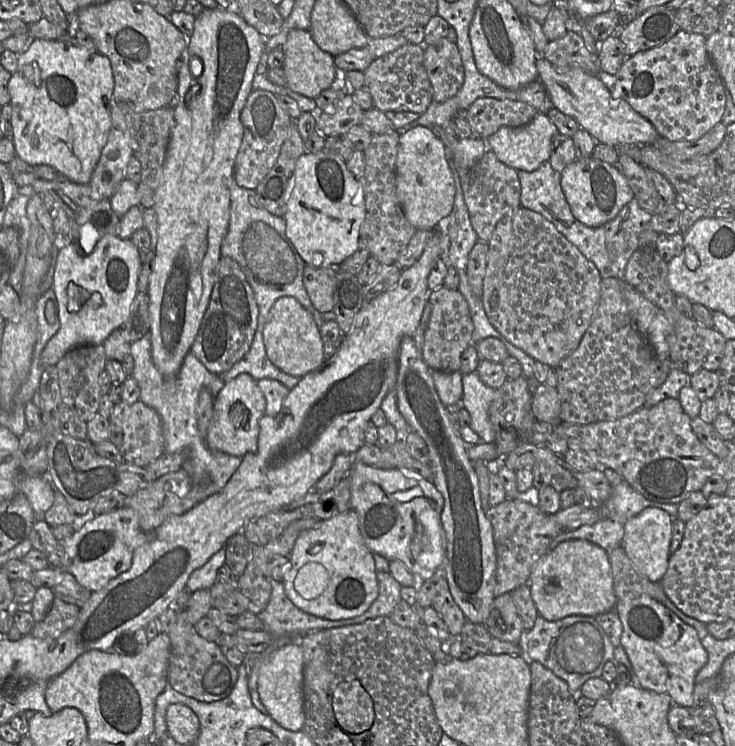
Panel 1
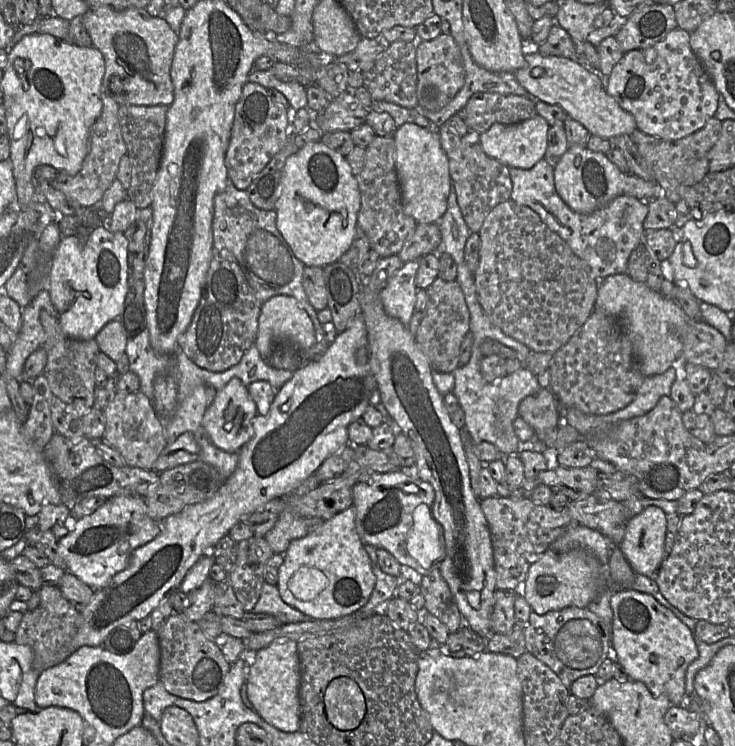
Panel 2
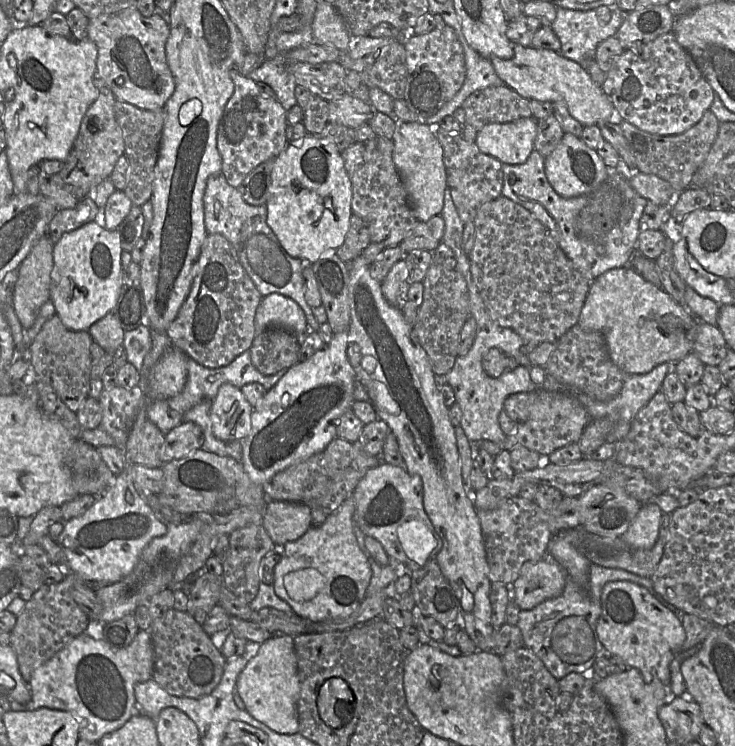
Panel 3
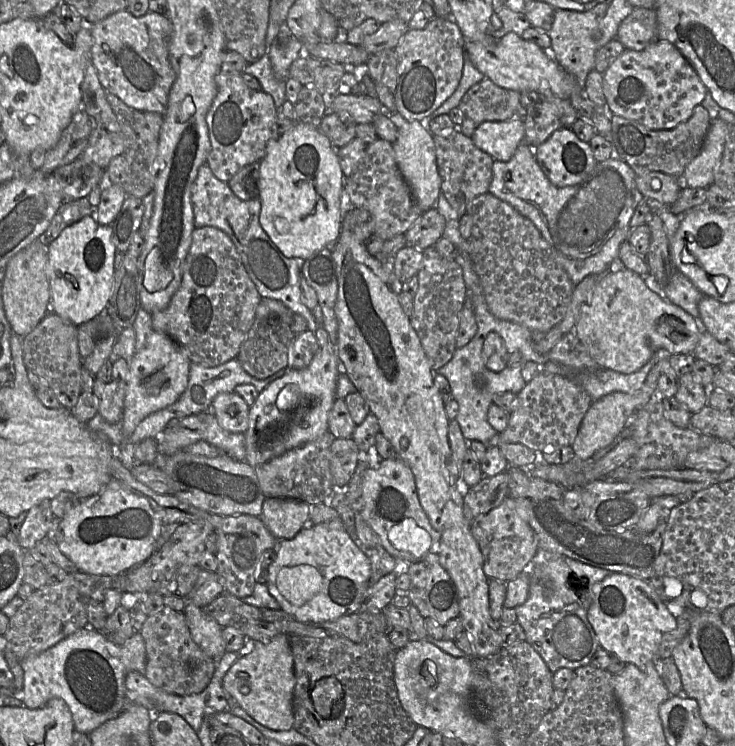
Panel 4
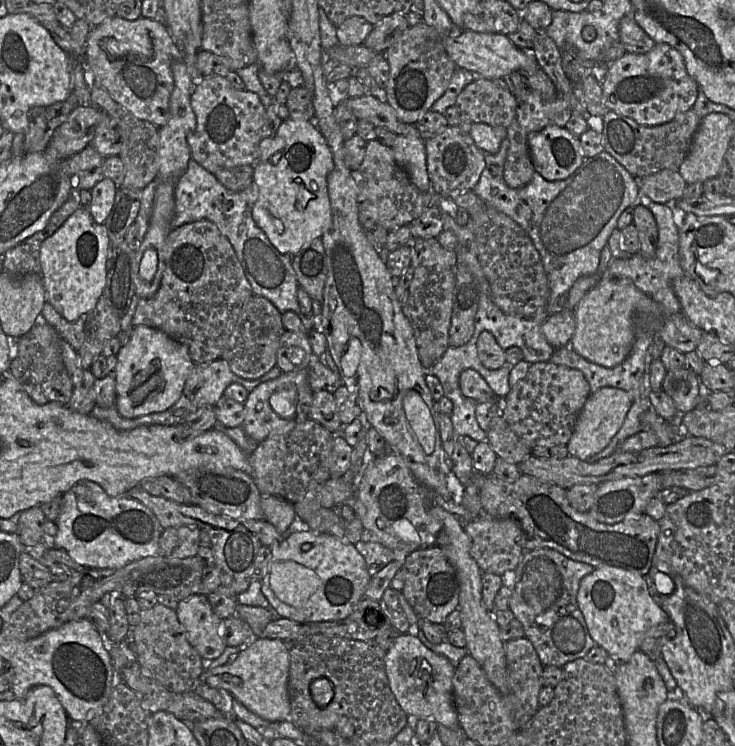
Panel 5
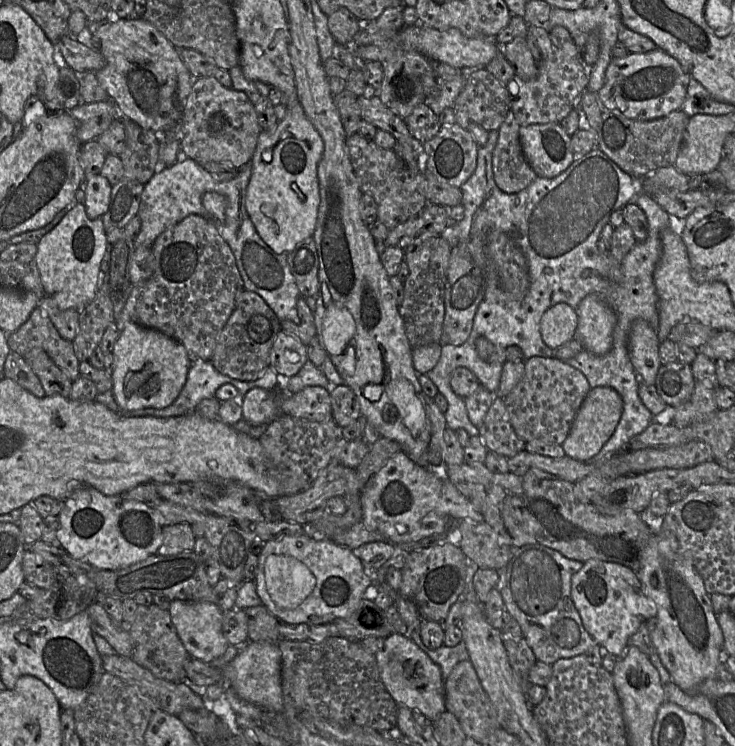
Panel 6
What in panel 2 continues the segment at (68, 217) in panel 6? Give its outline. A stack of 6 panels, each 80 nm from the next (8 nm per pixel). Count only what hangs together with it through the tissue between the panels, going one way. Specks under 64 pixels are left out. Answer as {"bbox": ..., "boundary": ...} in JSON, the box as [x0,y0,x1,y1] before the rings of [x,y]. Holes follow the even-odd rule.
{"bbox":[47,226,131,340],"boundary":[[[102,226],[90,230],[86,237],[62,237],[52,256],[47,290],[57,310],[60,327],[66,336],[79,340],[95,339],[108,322],[118,319],[124,308],[128,279],[131,275],[128,254],[128,241],[123,233],[111,232]]]}

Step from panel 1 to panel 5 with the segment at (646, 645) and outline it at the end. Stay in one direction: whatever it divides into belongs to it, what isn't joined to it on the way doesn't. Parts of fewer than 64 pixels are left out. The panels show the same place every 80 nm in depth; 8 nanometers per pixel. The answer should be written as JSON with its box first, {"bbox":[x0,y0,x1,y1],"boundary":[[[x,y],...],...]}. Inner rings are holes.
{"bbox":[577,566,669,663],"boundary":[[[614,566],[595,567],[595,570],[592,573],[588,574],[581,580],[580,587],[579,587],[579,590],[577,593],[577,603],[578,603],[578,606],[584,616],[589,633],[590,633],[591,637],[593,638],[593,640],[596,642],[596,644],[599,645],[600,647],[602,647],[603,649],[605,649],[607,651],[608,655],[617,657],[623,663],[627,662],[631,658],[631,656],[633,655],[634,652],[636,652],[637,650],[640,650],[639,649],[640,643],[643,640],[645,633],[649,629],[651,629],[657,625],[669,622],[668,615],[658,605],[658,603],[654,600],[653,596],[651,595],[646,578],[644,576],[640,575],[636,571],[630,571],[630,570],[626,570],[626,569],[619,568],[619,567],[614,567]]]}

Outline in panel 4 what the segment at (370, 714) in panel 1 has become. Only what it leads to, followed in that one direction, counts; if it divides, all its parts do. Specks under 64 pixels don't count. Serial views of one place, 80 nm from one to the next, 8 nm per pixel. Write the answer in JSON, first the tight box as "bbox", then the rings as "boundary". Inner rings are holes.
{"bbox":[311,677,345,719],"boundary":[[[325,677],[319,680],[311,697],[316,712],[323,718],[334,719],[343,711],[345,703],[343,686],[334,677]]]}

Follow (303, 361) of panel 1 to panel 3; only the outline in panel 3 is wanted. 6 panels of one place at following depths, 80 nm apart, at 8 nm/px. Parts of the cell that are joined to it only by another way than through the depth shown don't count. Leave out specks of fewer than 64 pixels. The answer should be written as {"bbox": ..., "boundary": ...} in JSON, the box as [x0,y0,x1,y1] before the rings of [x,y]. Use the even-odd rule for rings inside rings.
{"bbox":[256,293,310,339],"boundary":[[[279,293],[263,297],[256,309],[256,335],[271,327],[290,331],[298,339],[310,331],[302,308],[293,299]]]}

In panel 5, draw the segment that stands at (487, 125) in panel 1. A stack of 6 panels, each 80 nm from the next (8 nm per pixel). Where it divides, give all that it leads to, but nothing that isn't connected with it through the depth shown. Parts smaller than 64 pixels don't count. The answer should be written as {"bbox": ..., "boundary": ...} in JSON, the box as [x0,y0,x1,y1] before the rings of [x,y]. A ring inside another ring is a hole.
{"bbox":[454,76,517,128],"boundary":[[[477,76],[458,95],[454,106],[461,113],[466,113],[474,123],[507,128],[516,118],[517,99],[508,90],[503,80],[495,81]]]}

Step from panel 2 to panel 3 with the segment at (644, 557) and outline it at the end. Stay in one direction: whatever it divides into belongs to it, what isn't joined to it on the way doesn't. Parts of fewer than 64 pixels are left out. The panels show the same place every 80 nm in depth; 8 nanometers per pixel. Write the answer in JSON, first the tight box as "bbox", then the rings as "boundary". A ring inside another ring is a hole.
{"bbox":[624,504,663,549],"boundary":[[[645,504],[630,523],[624,541],[633,549],[650,549],[659,536],[663,512],[656,504]]]}

